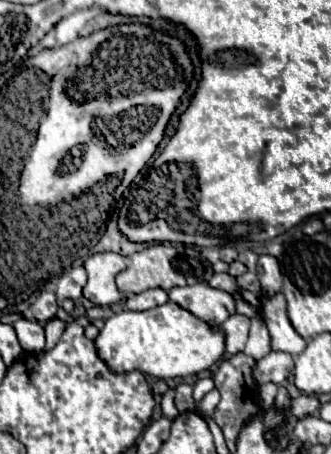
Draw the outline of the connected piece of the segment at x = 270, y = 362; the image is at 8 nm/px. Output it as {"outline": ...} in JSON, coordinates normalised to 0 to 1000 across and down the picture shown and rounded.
{"outline":[[[816,773],[804,786],[773,795],[767,808],[767,835],[779,848],[798,844],[834,844],[846,848],[888,813],[888,791],[870,778]]]}

